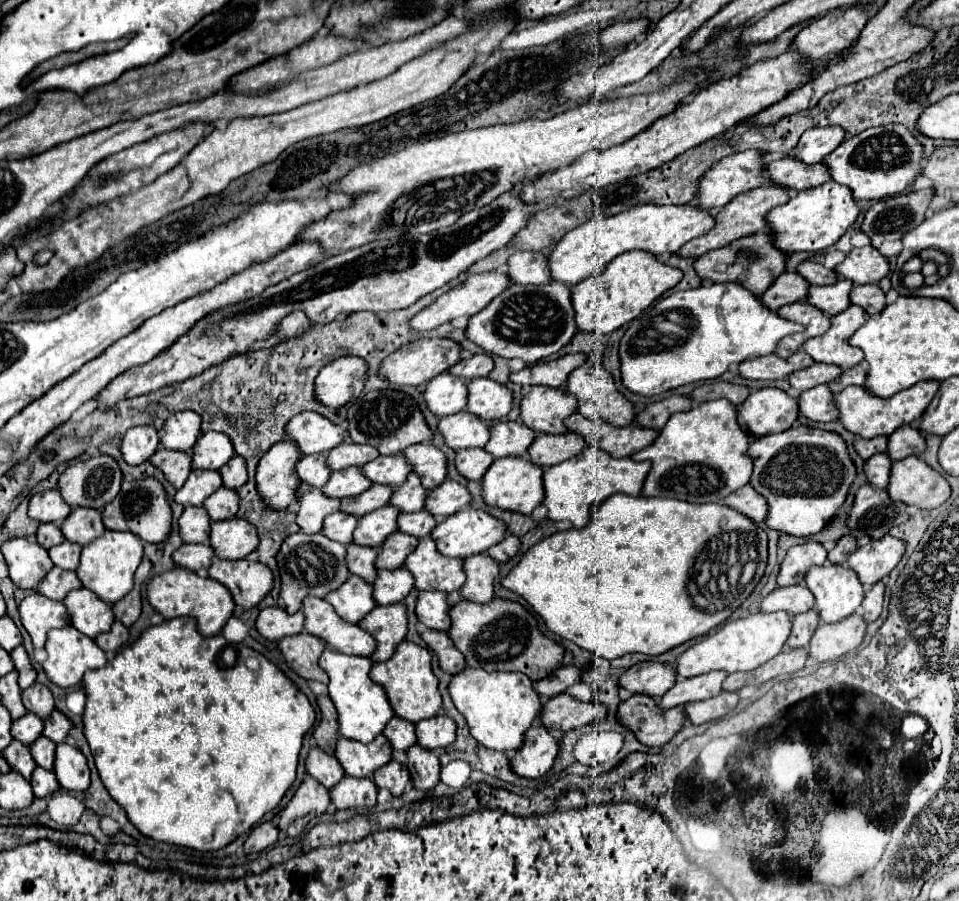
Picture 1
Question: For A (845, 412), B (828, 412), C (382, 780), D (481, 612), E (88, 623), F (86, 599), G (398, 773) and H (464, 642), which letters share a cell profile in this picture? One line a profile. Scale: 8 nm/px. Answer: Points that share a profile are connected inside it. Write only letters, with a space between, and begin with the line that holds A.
A
B
C G
D H
E F

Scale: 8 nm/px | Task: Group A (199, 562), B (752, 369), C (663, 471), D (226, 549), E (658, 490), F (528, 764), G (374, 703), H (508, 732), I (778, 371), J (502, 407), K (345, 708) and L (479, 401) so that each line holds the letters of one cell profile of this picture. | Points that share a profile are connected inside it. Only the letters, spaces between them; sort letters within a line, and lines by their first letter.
A
B I
C E
D
F
G K
H
J L

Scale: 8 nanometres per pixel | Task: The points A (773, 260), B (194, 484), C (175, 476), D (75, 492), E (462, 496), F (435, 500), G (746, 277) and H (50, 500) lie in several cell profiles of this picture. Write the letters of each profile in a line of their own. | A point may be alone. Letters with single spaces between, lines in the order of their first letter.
A G
B
C
D
E F
H

